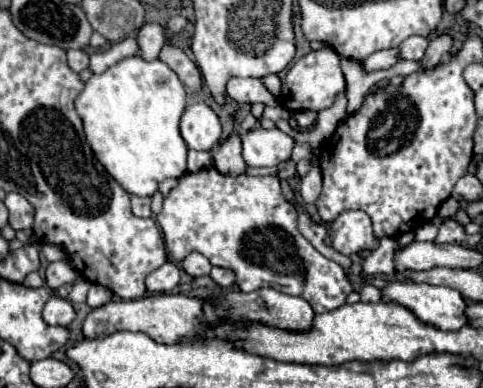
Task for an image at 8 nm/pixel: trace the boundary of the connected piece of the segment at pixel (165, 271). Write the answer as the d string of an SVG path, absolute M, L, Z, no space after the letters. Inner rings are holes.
M166 261L162 267L154 269L146 277L146 289L148 289L148 293L168 293L178 283L180 283L180 269L172 261Z

